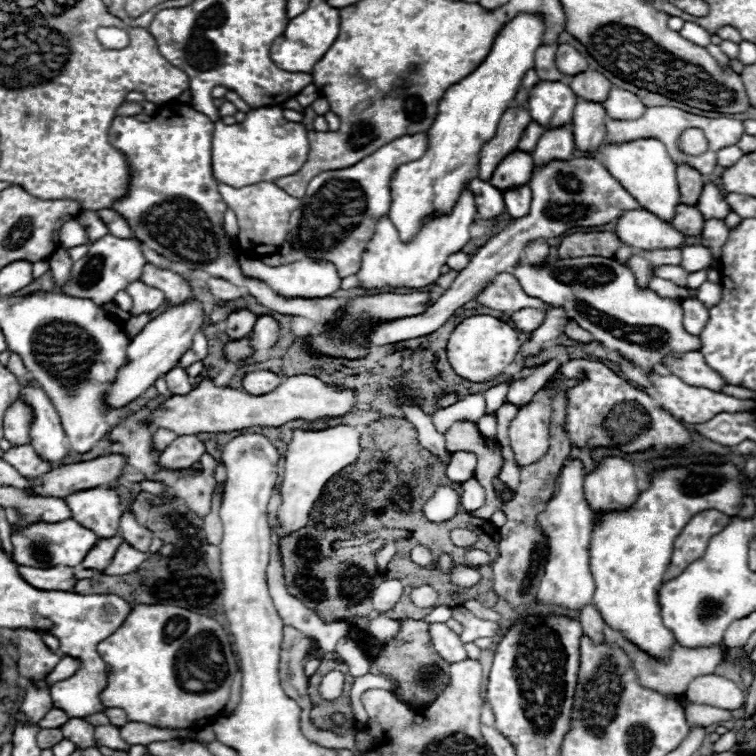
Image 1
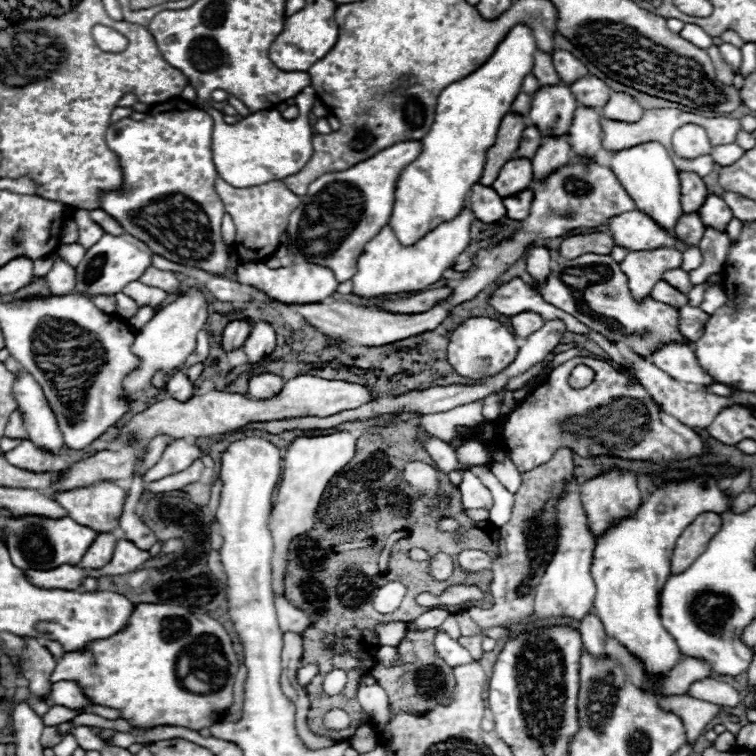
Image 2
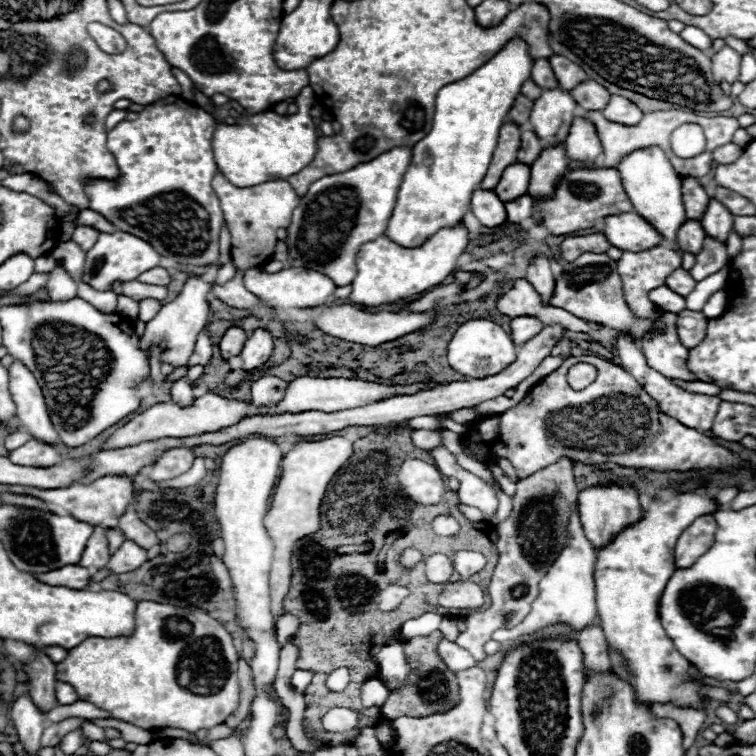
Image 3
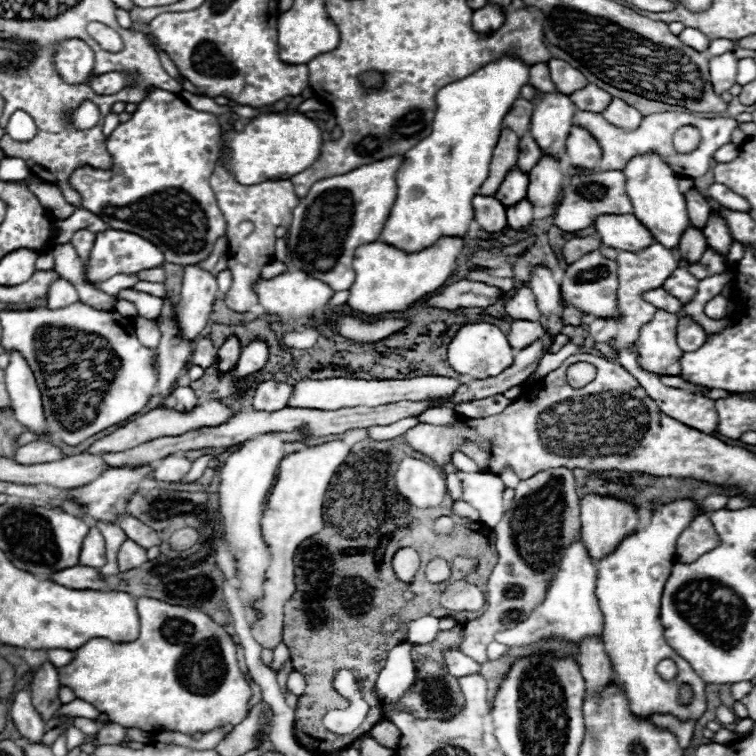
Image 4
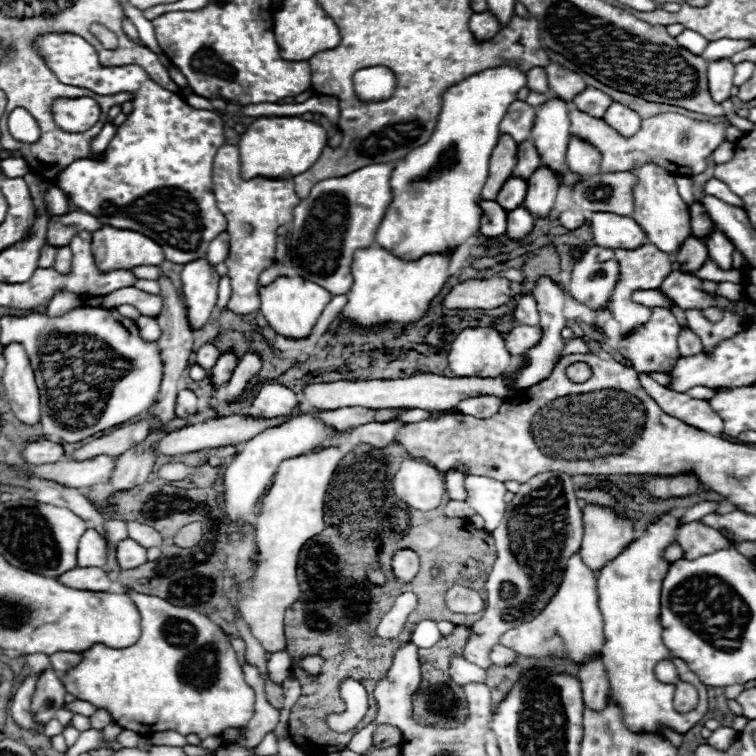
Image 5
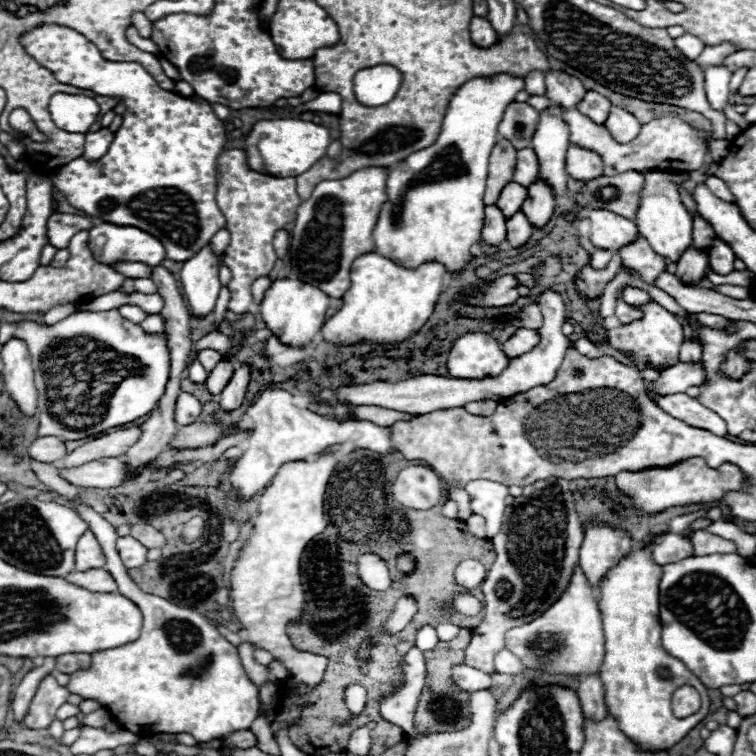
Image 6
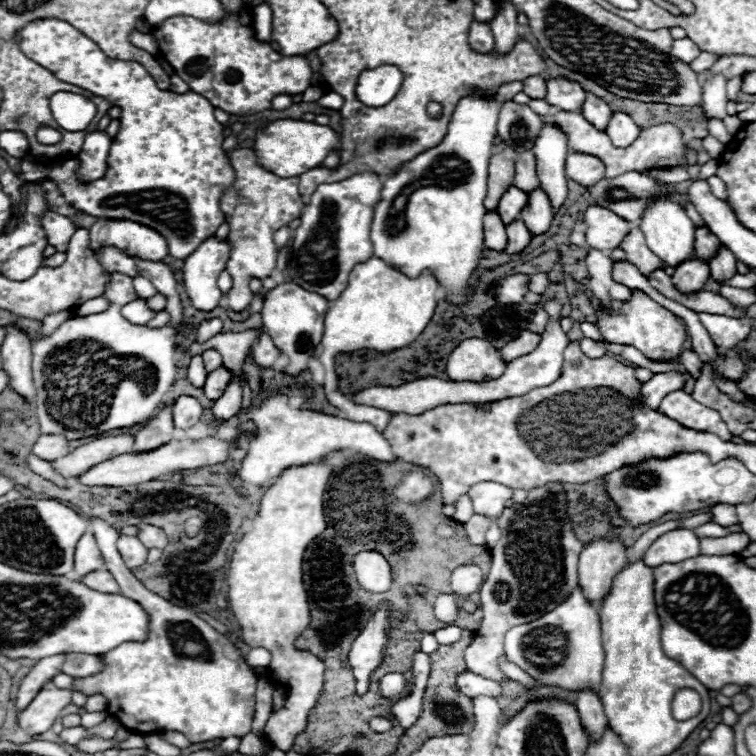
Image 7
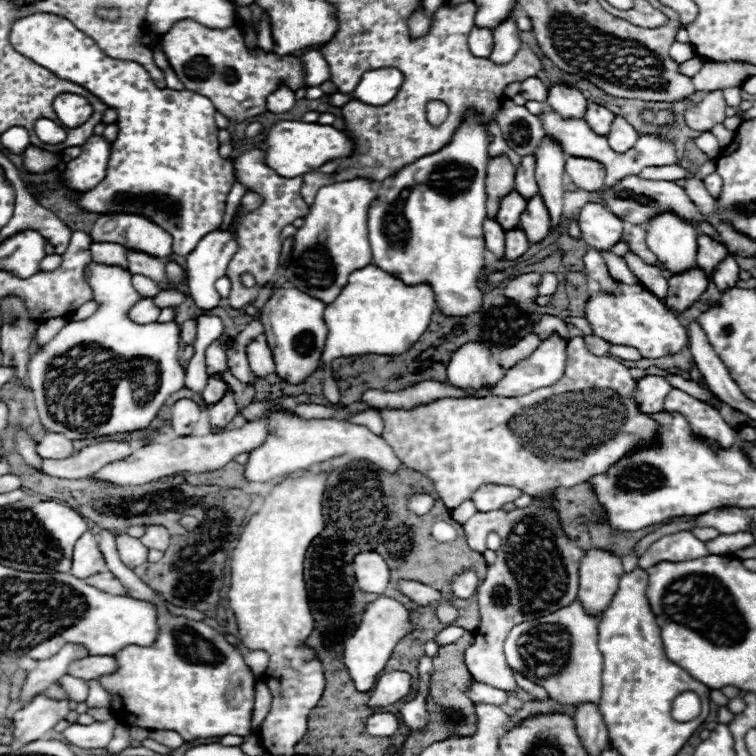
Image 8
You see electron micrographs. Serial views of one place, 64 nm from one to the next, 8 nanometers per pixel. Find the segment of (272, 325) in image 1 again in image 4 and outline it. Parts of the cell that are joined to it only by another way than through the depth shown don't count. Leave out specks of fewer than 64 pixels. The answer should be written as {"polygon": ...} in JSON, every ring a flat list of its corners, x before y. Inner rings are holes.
{"polygon":[[256,340,256,342,248,344,246,348,242,348,238,366,234,368,236,380,242,380,242,378,258,372,260,368,264,368,266,360,268,360,268,346,262,340]]}

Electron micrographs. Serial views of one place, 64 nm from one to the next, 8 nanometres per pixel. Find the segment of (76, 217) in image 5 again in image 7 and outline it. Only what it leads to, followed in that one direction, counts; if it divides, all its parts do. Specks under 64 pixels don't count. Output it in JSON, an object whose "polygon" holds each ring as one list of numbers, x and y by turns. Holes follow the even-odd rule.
{"polygon":[[52,210,42,214,40,224,42,224,44,232,46,232,48,244,54,246,58,252,66,252,70,236,76,232,76,226,66,216,60,216,60,214,52,212]]}

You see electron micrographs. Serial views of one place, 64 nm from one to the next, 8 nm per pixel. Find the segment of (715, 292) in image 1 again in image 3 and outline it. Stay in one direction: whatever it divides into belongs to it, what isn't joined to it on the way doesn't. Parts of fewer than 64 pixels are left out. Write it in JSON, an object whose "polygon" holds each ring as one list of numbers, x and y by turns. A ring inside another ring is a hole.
{"polygon":[[718,290,714,296,710,296,710,300,704,304,702,312,706,318,716,318,724,312,726,308,726,292,724,290]]}

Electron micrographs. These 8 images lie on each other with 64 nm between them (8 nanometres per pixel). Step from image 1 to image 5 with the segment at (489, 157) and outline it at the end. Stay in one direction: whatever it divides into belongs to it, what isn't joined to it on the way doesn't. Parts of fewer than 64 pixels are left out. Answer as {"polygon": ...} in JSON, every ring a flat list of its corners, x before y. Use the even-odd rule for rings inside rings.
{"polygon":[[502,134,490,156,490,176,482,188,484,200,496,200,502,184,512,176,512,170,516,166,516,152,516,142,508,134]]}

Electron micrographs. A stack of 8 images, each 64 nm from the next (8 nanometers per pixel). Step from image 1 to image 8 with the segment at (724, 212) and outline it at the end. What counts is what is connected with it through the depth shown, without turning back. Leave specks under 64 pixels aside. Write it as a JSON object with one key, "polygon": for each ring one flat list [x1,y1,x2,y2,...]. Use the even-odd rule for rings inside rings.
{"polygon":[[728,256,726,260,722,260,718,264,718,270,716,270,712,282,716,284,716,288,720,292,724,292,726,288,734,288,736,282,738,282,738,278,740,278,740,268,738,268,734,256]]}

